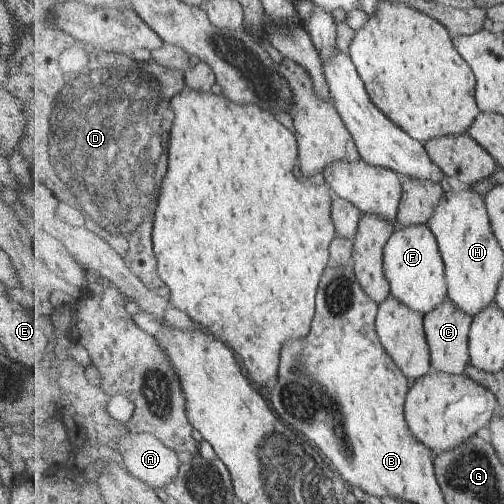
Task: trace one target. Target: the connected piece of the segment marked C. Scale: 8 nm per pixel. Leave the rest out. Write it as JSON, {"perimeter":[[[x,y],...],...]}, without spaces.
{"perimeter":[[[449,296],[425,315],[424,327],[430,344],[433,369],[449,374],[464,374],[465,366],[470,361],[470,330],[473,322],[474,317],[461,310]]]}

